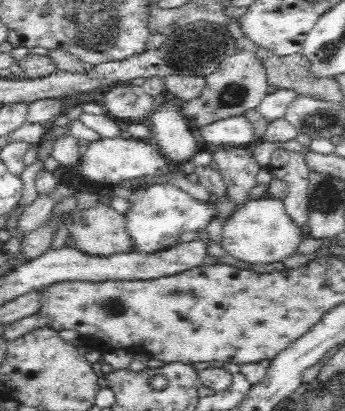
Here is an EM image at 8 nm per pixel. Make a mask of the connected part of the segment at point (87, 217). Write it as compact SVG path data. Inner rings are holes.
M100 201L93 208L76 213L68 233L76 238L76 249L90 257L133 251L124 215Z

